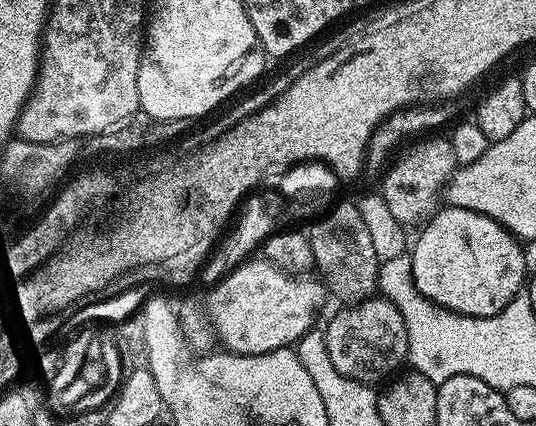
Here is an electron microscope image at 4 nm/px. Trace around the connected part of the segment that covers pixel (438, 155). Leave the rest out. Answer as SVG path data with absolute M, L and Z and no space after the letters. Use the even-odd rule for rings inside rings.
M442 135L419 140L413 147L407 148L385 170L384 176L381 178L383 181L380 192L384 203L388 203L389 209L392 210L392 219L396 219L403 227L421 226L438 212L440 194L445 190L446 182L450 180L456 168L452 155L452 143L445 136L438 136Z

